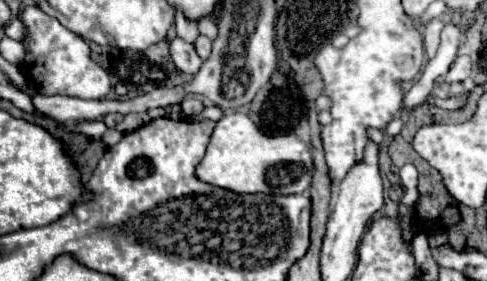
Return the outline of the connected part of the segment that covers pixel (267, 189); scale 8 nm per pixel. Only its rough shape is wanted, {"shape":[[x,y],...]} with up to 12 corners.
{"shape":[[244,112],[216,122],[198,180],[238,194],[302,194],[308,144]]}

